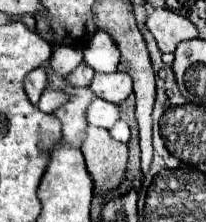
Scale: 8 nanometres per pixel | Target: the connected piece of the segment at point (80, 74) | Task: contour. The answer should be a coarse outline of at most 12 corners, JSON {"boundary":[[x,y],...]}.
{"boundary":[[84,61],[68,75],[74,87],[92,81],[94,69]]}

